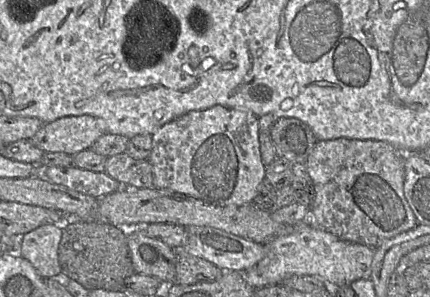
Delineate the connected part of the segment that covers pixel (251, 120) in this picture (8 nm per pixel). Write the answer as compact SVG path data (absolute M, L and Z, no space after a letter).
M216 105L190 111L166 123L152 134L153 147L148 158L153 168L154 187L188 195L212 205L251 204L265 180L259 144L258 117L248 110Z

